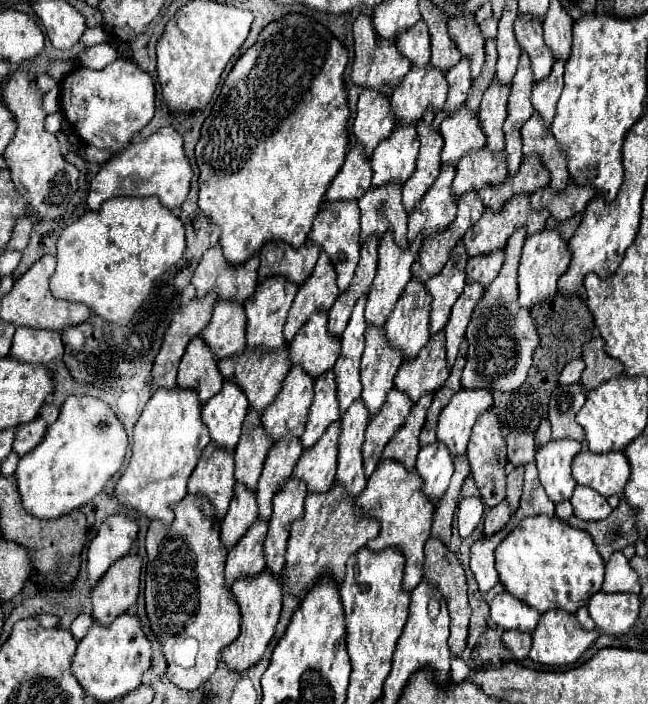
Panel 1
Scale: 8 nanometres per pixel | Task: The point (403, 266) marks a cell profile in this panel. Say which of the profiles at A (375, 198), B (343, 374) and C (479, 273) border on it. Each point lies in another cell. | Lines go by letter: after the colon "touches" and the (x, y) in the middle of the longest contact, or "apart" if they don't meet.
A: touches (394, 239)
B: touches (364, 310)
C: apart

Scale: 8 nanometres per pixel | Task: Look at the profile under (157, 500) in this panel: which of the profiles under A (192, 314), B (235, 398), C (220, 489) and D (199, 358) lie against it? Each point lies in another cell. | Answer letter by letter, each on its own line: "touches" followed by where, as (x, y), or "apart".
A: touches (165, 387)
B: touches (205, 423)
C: touches (195, 466)
D: touches (192, 388)

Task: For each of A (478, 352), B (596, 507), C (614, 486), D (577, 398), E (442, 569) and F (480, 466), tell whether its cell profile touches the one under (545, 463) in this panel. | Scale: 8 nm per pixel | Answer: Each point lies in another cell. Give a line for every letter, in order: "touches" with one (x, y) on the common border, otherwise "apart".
A: apart
B: touches (572, 493)
C: touches (571, 466)
D: touches (570, 438)
E: apart
F: apart

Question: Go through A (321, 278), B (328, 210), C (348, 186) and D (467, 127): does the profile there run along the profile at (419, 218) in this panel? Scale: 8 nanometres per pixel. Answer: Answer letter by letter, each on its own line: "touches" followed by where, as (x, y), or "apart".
A: apart
B: apart
C: apart
D: touches (448, 163)

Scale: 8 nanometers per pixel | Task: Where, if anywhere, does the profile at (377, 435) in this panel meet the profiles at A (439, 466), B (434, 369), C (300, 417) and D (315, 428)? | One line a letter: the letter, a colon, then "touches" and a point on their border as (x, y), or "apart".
A: apart
B: touches (403, 393)
C: apart
D: apart

